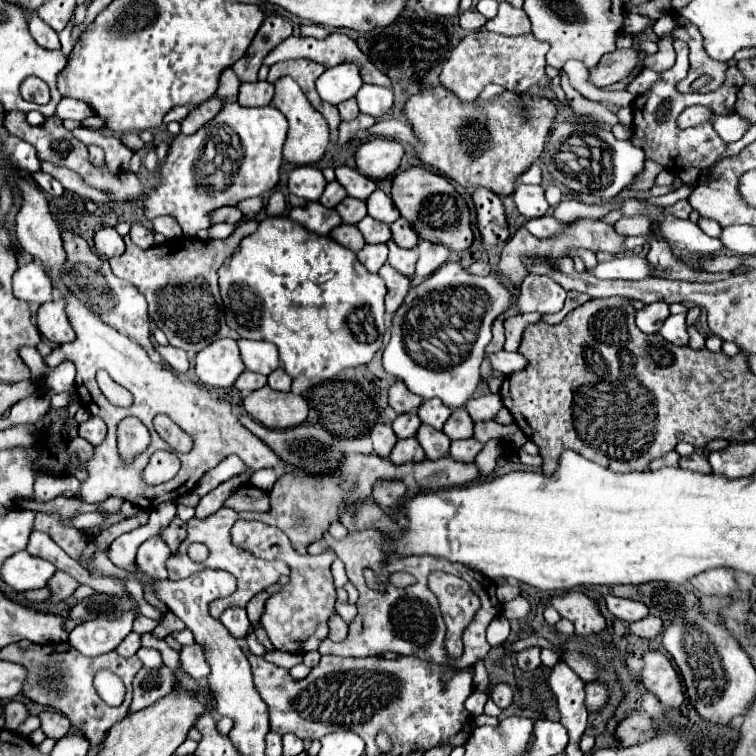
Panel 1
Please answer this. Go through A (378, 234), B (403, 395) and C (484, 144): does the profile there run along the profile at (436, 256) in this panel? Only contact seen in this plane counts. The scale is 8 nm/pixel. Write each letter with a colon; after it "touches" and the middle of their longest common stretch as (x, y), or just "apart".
A: apart
B: apart
C: apart

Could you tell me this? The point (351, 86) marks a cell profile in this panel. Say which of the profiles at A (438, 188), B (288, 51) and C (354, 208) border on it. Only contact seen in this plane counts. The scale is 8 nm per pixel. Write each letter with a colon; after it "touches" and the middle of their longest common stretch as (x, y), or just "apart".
A: apart
B: touches (351, 62)
C: apart

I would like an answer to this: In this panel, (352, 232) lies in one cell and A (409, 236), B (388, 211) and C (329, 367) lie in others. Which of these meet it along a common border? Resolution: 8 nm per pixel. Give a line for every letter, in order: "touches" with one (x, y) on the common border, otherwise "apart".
A: apart
B: apart
C: touches (341, 245)

